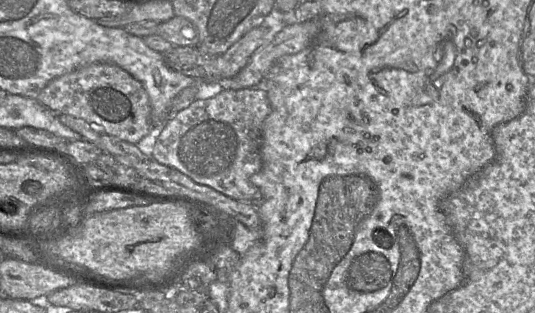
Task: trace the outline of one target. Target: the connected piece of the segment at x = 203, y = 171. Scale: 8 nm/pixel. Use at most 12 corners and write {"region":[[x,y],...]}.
{"region":[[269,98],[196,99],[159,127],[151,156],[252,204]]}

